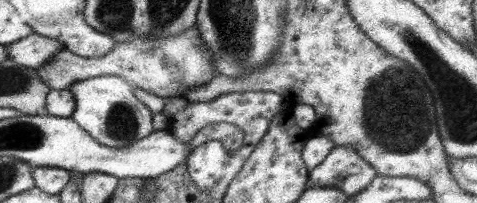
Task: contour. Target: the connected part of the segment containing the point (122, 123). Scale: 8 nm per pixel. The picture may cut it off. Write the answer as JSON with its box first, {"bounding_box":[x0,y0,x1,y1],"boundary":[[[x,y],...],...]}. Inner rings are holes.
{"bounding_box":[68,75,153,147],"boundary":[[[102,75],[72,83],[68,89],[70,89],[71,95],[74,97],[75,109],[69,119],[75,121],[91,139],[94,139],[96,143],[102,146],[127,147],[153,132],[151,112],[133,95],[134,88],[122,77],[114,75]]]}

